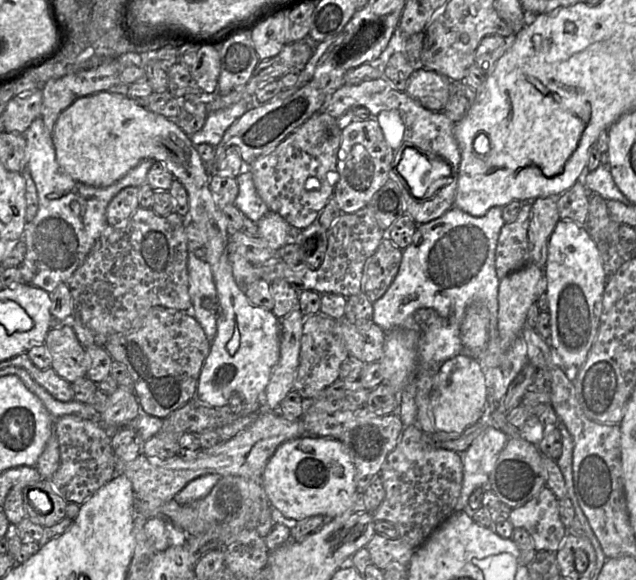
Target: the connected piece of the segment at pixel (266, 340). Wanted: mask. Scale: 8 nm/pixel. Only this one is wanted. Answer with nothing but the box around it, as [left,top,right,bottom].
[52,92,281,408]

